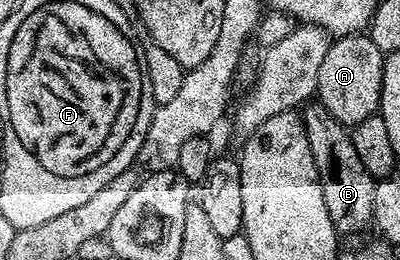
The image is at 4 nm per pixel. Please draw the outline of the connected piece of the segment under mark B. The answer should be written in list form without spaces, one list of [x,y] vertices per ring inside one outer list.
[[[319,102],[309,103],[303,109],[302,119],[306,142],[310,142],[310,154],[314,154],[314,166],[322,182],[322,198],[326,202],[326,214],[330,214],[330,222],[341,237],[352,236],[364,227],[367,229],[374,214],[374,186],[377,177],[372,176],[366,166],[362,166],[354,151],[351,131]]]

